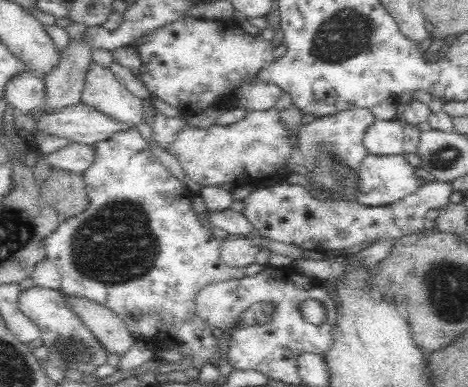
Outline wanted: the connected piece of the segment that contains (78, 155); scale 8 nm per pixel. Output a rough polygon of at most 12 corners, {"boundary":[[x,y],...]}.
{"boundary":[[71,143],[44,155],[51,167],[84,174],[95,144]]}

